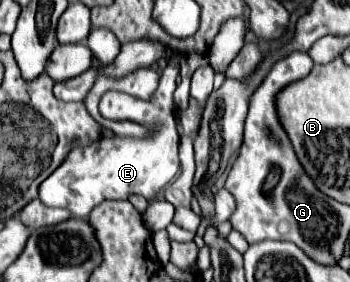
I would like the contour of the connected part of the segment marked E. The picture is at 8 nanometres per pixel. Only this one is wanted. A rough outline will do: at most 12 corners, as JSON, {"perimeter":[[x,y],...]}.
{"perimeter":[[179,55],[151,99],[109,91],[101,113],[149,129],[75,145],[39,187],[87,217],[107,199],[155,199],[179,171]]}

